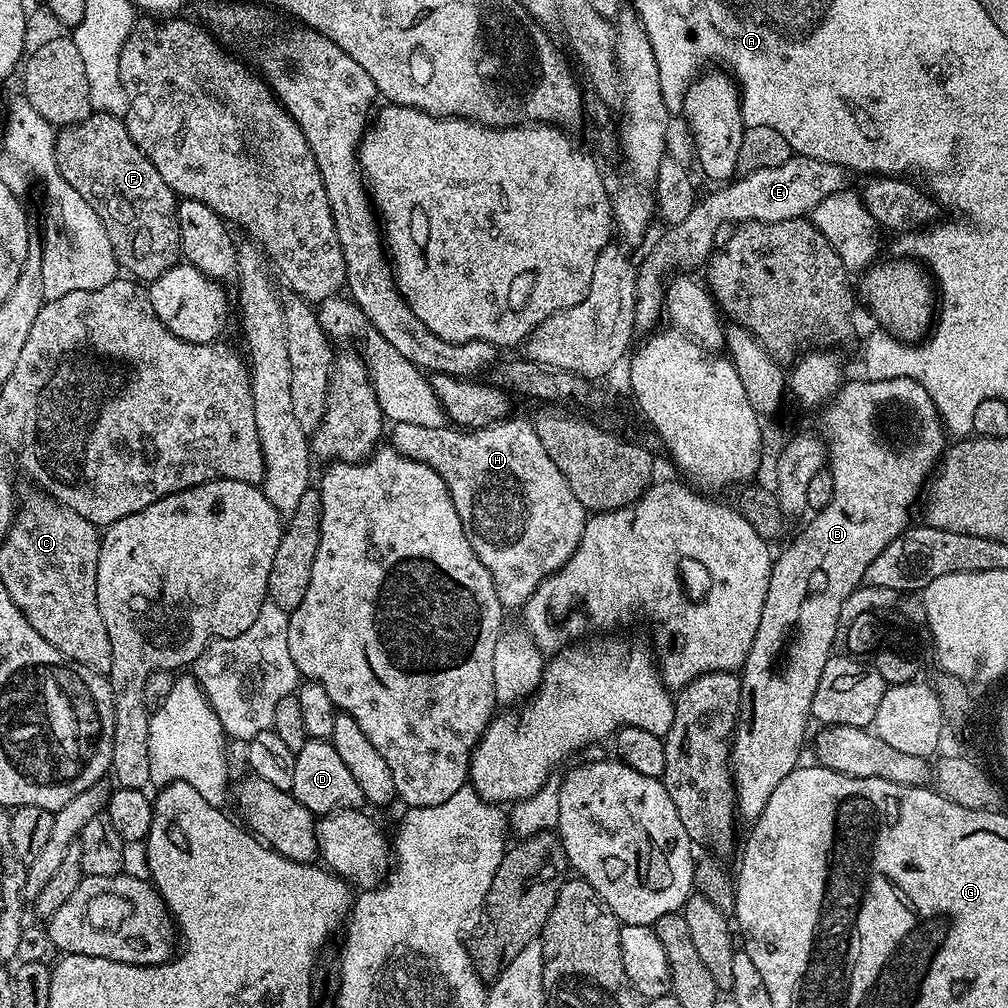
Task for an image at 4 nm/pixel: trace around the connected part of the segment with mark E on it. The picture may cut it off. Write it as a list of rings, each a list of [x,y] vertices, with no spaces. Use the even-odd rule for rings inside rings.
[[[792,155],[781,166],[769,169],[756,170],[726,185],[706,197],[704,195],[696,202],[694,209],[690,210],[690,215],[685,221],[667,227],[666,231],[652,248],[652,252],[645,258],[643,264],[639,265],[636,277],[636,304],[635,304],[635,324],[639,331],[645,332],[655,329],[656,322],[664,314],[664,281],[660,270],[674,270],[682,272],[690,270],[686,268],[703,267],[711,257],[716,246],[714,242],[720,228],[726,223],[741,224],[750,221],[788,221],[807,217],[814,206],[828,198],[830,194],[840,193],[848,187],[849,169],[844,168],[838,163],[822,162],[820,159],[810,158],[809,156]]]

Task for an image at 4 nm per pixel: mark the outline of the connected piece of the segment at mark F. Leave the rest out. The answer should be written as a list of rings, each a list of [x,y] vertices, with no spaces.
[[[93,112],[82,122],[63,125],[55,140],[55,160],[59,173],[102,218],[110,236],[117,267],[133,279],[143,283],[163,279],[166,270],[175,267],[181,259],[181,227],[178,224],[179,197],[162,179],[154,164],[130,137],[127,123],[108,112]]]

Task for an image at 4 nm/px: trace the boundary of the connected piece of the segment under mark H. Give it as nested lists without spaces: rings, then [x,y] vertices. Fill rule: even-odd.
[[[509,418],[471,430],[392,424],[390,436],[391,432],[391,447],[411,460],[429,464],[446,482],[466,538],[482,566],[490,570],[505,609],[523,609],[536,587],[578,550],[586,509],[546,454],[531,419]]]

